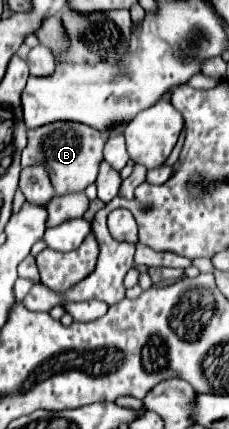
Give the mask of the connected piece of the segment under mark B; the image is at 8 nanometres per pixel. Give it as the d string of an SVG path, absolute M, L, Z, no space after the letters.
M54 122L36 130L28 130L28 146L22 152L22 168L34 164L44 166L50 174L54 192L60 196L82 192L98 176L104 144L104 136L90 126L78 122Z

